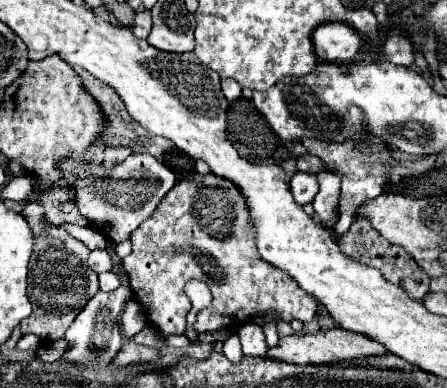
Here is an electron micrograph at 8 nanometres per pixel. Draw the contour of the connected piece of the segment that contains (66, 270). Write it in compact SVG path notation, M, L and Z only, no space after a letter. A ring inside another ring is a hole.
M27 201L21 215L31 225L31 233L35 237L27 275L27 293L33 311L25 321L21 321L21 331L37 335L45 343L53 343L55 339L61 339L65 335L77 313L85 307L85 301L89 301L89 297L99 291L97 273L93 273L87 265L87 257L91 251L81 241L71 237L63 227L45 221L45 209L41 203Z

